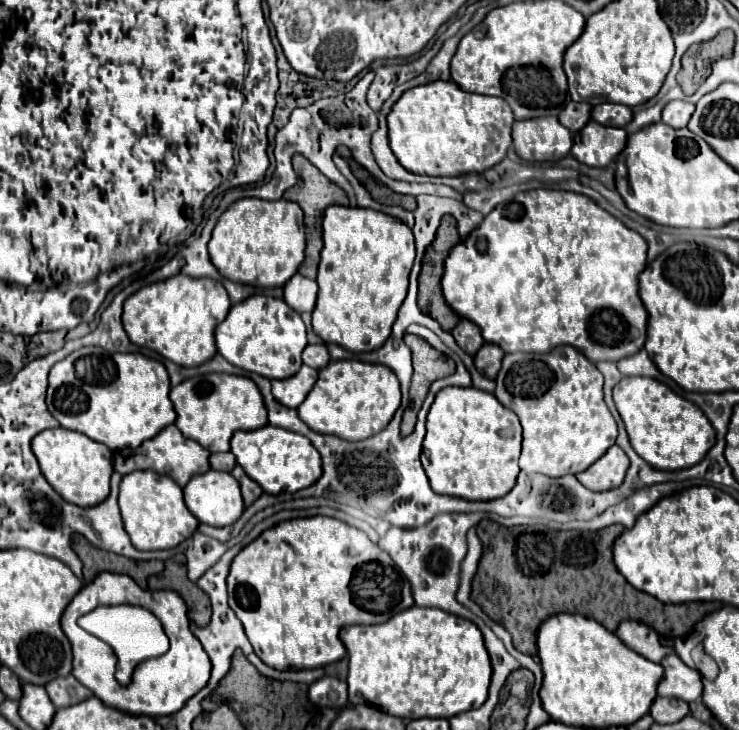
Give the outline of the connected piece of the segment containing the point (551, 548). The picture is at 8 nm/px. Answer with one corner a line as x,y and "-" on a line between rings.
488,525
482,529
482,541
484,541
484,555
478,565
478,573
472,583
472,597
482,609
488,613
488,617
500,625
504,625
514,639
514,647
522,653
536,655
536,631
538,625
542,625
550,615
554,613
580,613
588,619
598,621
608,631
616,631
616,625
626,619
636,619
652,629
656,629
658,635
664,635
666,639
676,639
684,633
688,633
698,621
702,621
708,613
716,611
716,603
682,603
682,605
670,605
662,603
656,597
634,589
622,573
616,569
612,559
612,545
614,541
624,533
622,525
612,525
608,529
596,531
594,535
590,531
570,531
570,555
568,555
568,533
564,531
552,531
546,529
546,525
520,525
520,527
500,527
500,525

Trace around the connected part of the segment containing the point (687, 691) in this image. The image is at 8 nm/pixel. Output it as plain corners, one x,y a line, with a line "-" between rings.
668,655
662,661
664,679
658,685
660,697
678,697
682,701
696,701
702,697
702,675
696,669
684,665
678,655

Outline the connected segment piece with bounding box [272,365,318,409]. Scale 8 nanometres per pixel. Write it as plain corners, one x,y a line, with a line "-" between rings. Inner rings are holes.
302,365
302,369
296,375
284,381
272,381
272,395
278,403
296,409
306,399
316,379
318,379
318,371
308,365

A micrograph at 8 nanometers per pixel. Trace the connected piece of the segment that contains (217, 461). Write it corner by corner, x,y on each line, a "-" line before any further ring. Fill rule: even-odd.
214,453
214,455
210,455
210,465
216,471
228,471
230,473
236,465
236,459
232,453

